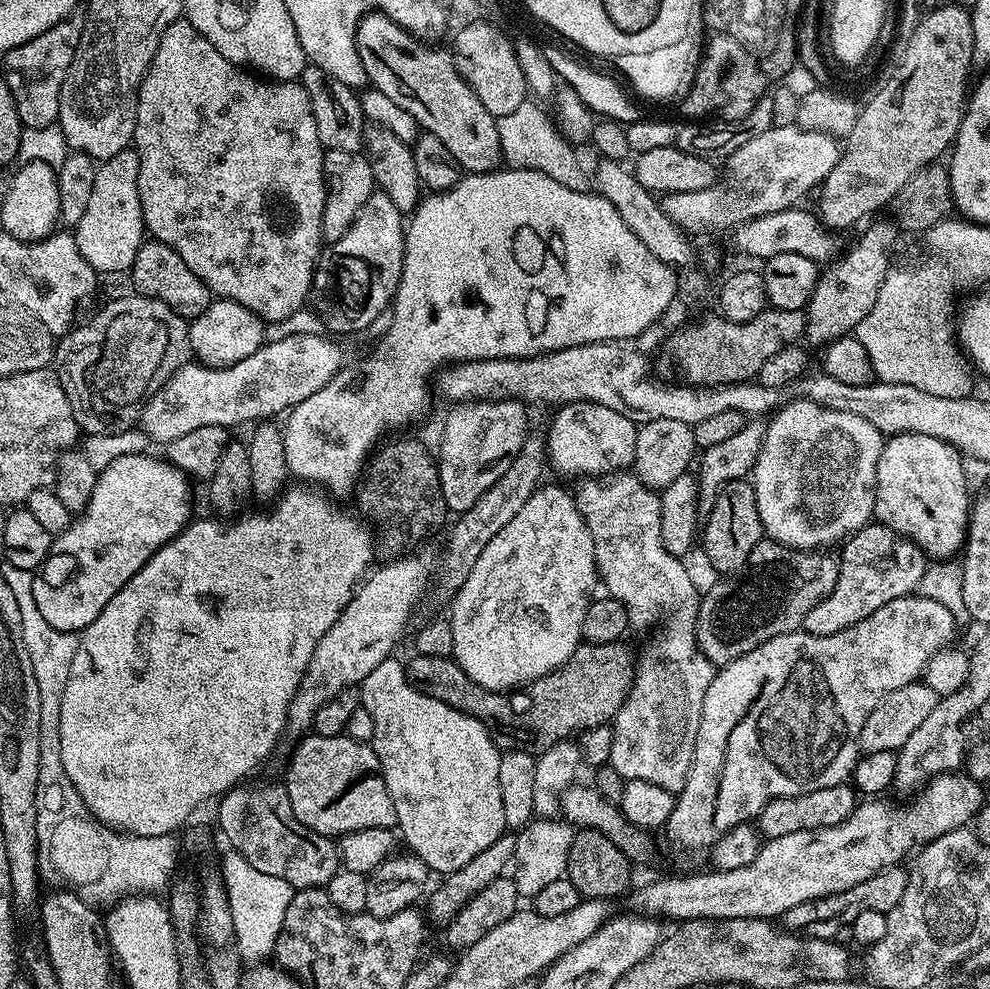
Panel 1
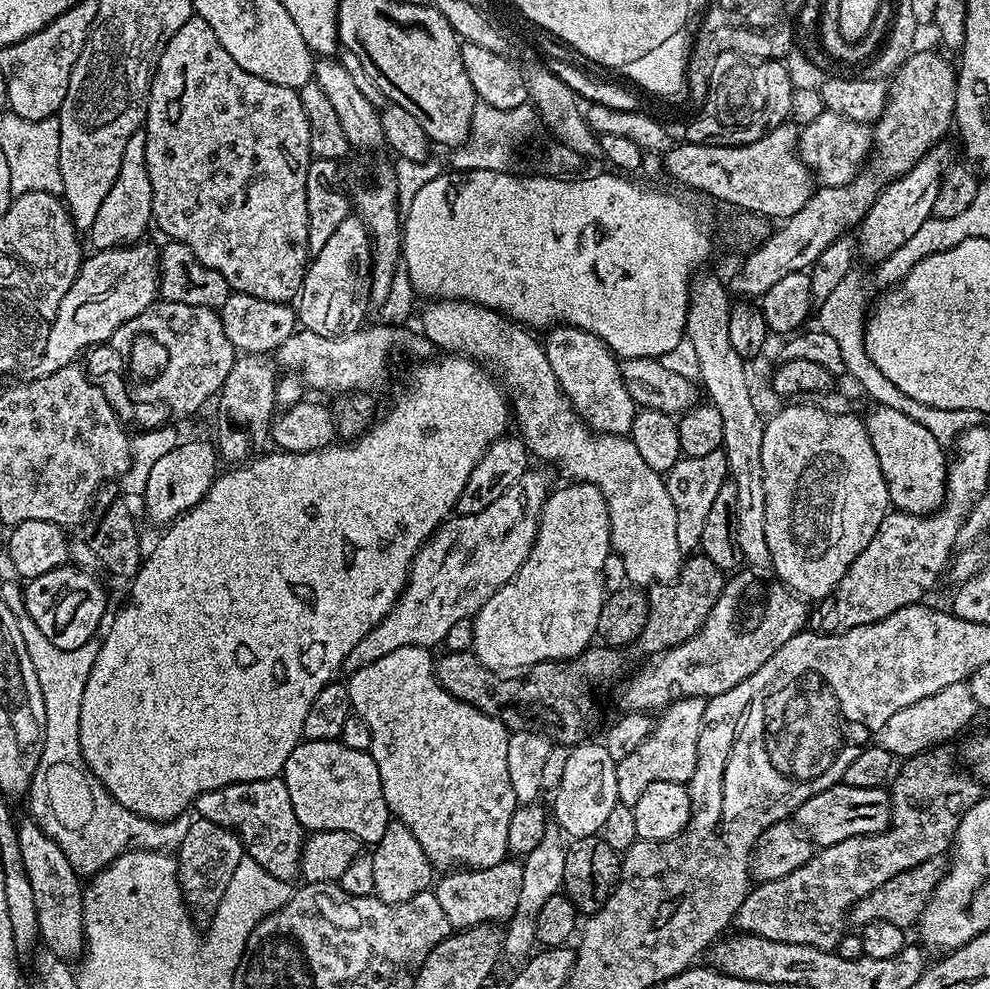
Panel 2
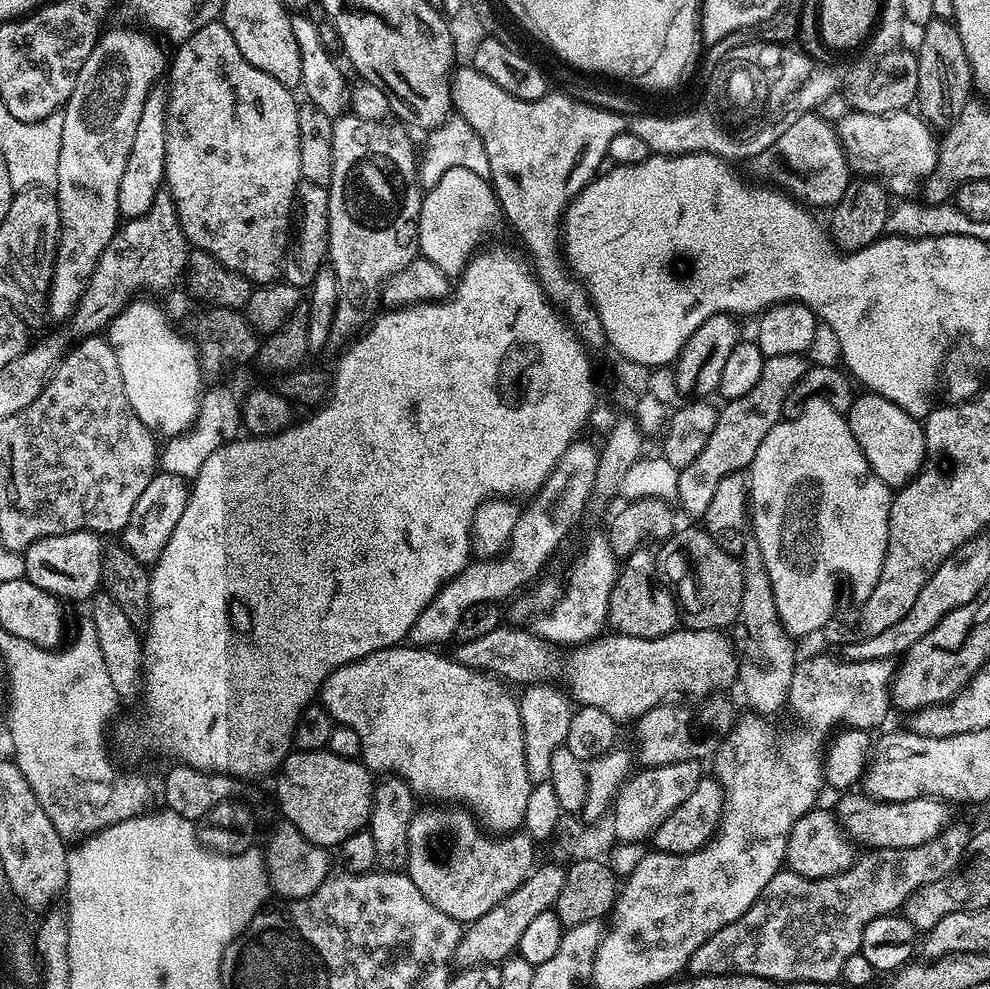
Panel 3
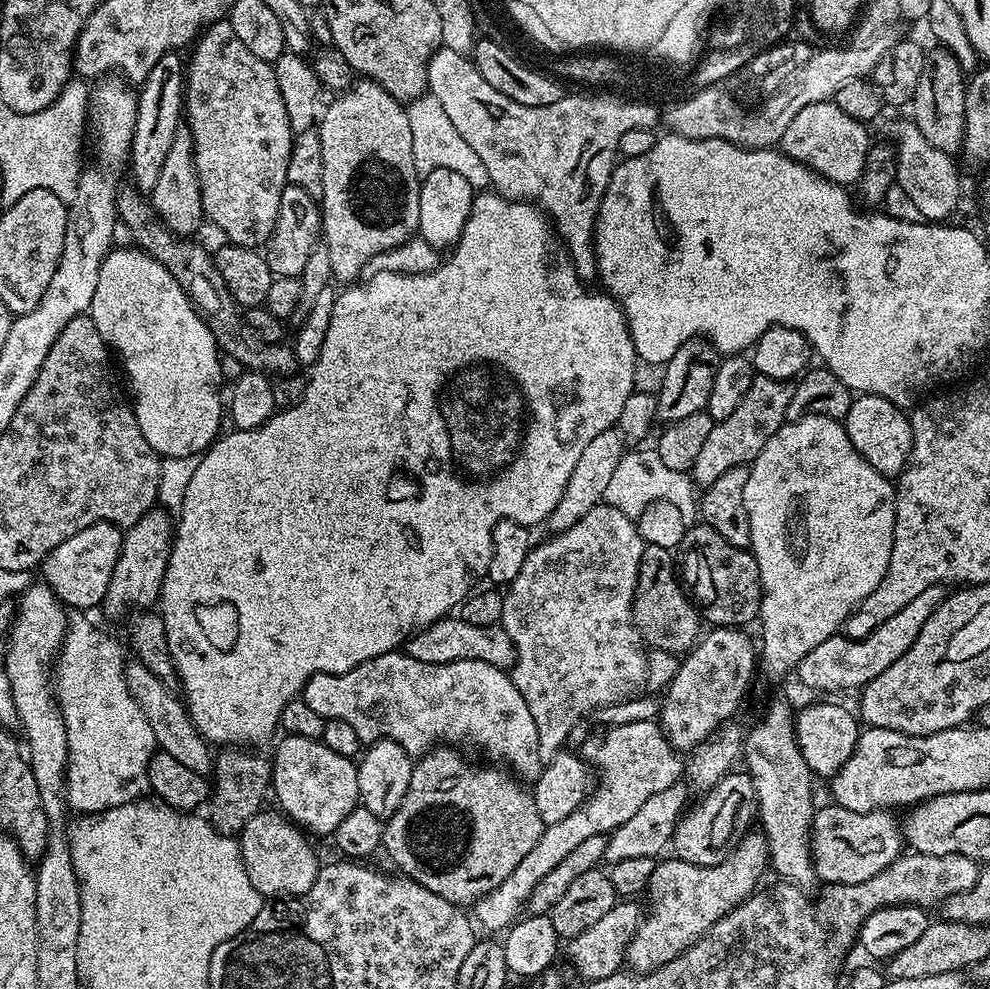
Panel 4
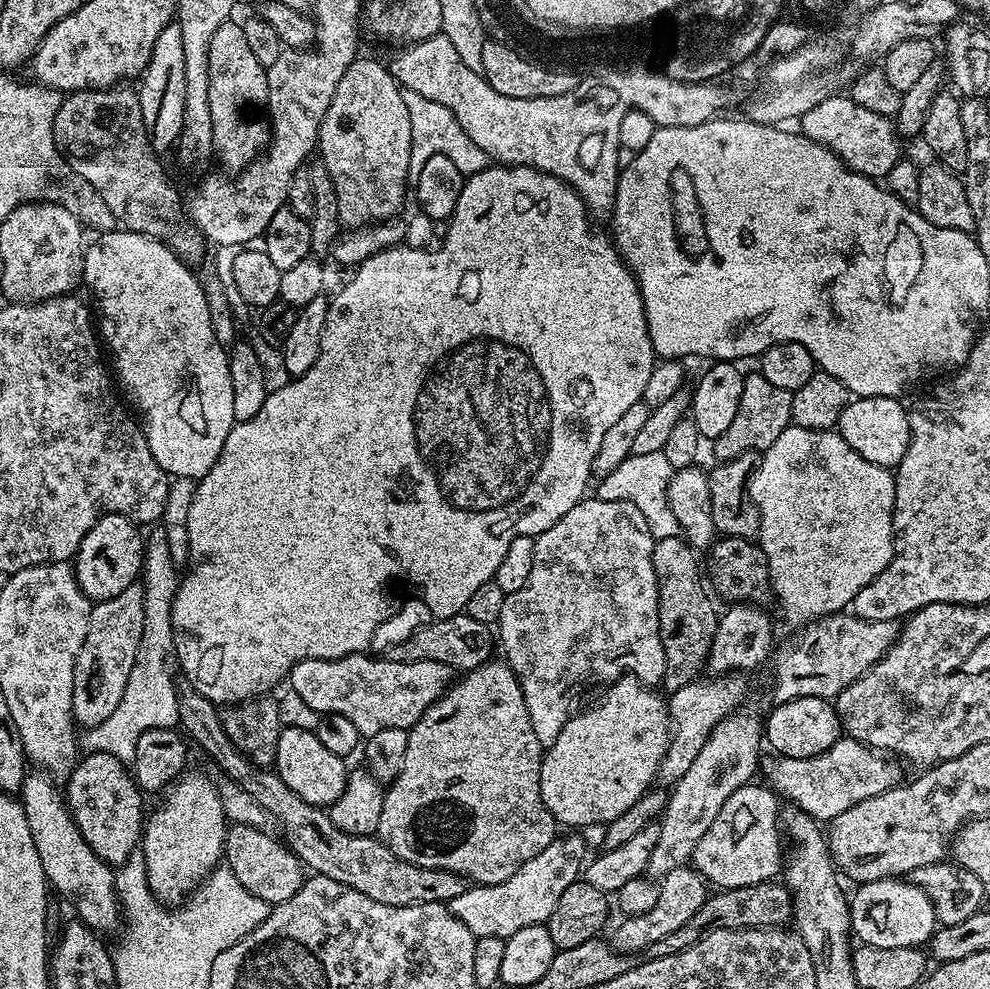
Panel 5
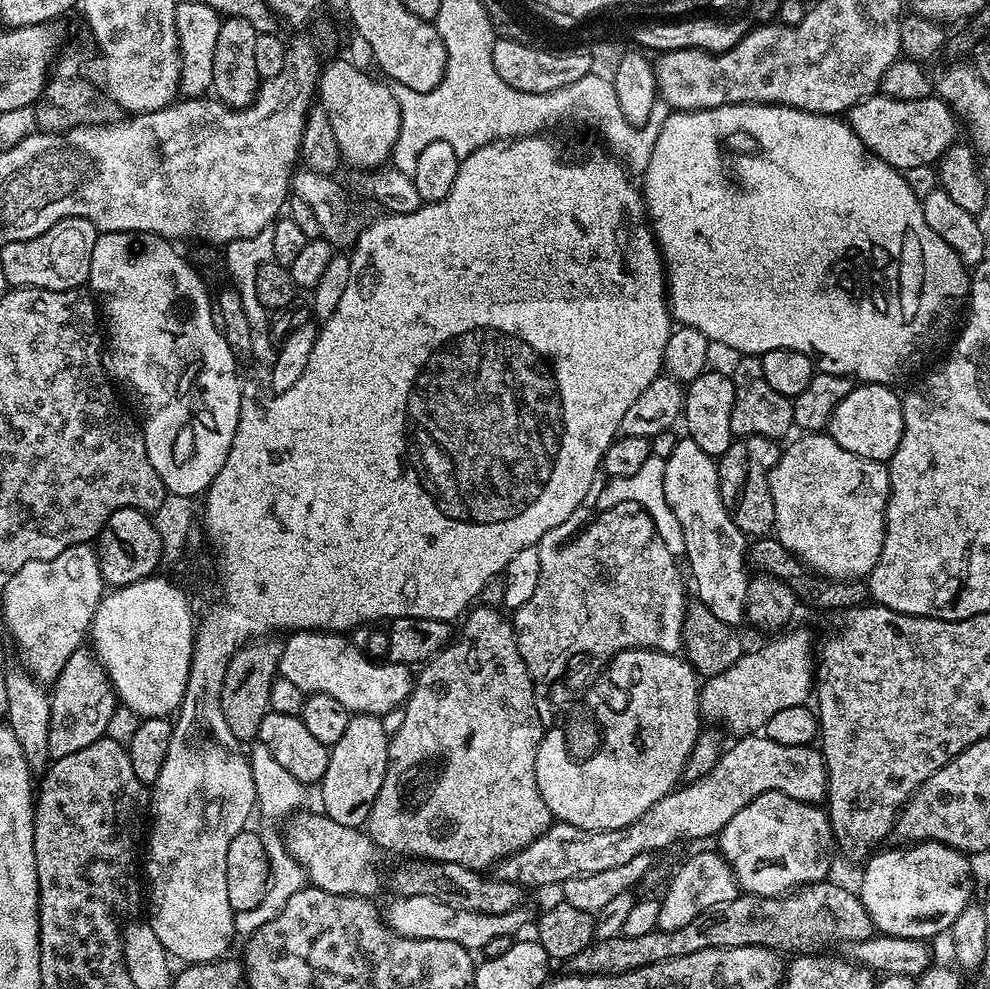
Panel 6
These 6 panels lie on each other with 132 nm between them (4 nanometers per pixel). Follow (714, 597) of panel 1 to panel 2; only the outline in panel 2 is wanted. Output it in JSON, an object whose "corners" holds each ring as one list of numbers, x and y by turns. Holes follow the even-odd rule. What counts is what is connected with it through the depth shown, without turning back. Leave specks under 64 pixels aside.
{"corners":[[737,571,732,574,737,574,737,576,729,575,725,579,720,600,714,602,714,610,710,610,706,622,702,622,702,626,689,640,674,646,669,652,659,653,651,662,645,663,648,664,645,668,638,669,632,677,629,675,619,685,621,686,620,704,624,712,652,714,657,710,667,708,673,700,680,700,684,696,711,698,722,694,738,686,742,678,750,678,750,674,754,674,754,670,758,670,762,662,771,658,776,653,776,649,790,642,790,638,794,638,799,632,805,631,810,620,810,608,801,597,779,582,772,582,772,585,768,585,766,581,759,580,756,577,759,575,755,571,743,571]]}

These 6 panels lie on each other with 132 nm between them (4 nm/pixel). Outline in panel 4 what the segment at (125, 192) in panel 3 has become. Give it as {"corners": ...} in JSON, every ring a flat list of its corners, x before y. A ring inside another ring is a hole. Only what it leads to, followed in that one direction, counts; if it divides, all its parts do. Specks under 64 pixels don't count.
{"corners":[[168,52,150,70,138,92,136,101,136,125,132,150,128,153,127,167,132,168,132,180,136,191,151,194,154,185,162,174,162,166,166,162,166,154,170,154,170,146,174,146,176,127,182,122,184,107,184,89,186,87,186,68,180,64,176,52]]}

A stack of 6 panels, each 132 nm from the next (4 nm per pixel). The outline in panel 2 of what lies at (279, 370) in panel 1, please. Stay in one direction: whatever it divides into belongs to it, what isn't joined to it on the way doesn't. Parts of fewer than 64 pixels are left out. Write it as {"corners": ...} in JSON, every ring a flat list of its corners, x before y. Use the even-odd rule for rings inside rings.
{"corners":[[370,324,344,337,328,337,305,328,297,329,277,348,274,358,281,369,299,374,311,391,314,389,330,392,329,394,358,391,368,394,383,386,393,349,408,350,418,360,433,359,438,352,437,345,419,331,412,332,400,326]]}

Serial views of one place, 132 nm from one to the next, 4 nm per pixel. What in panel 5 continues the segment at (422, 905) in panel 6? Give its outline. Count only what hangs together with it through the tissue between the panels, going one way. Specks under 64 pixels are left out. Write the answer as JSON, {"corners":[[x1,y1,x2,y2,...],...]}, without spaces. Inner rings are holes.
{"corners":[[557,835,550,846,542,850,542,854,534,854,530,862,522,862,522,866,518,866,518,870,514,870,506,882,465,887,458,898,450,901,452,913,478,938,507,938,518,934,518,930,526,930,526,926,547,925,550,914,554,914,554,906,558,906,558,898,562,898,562,890,577,883,586,860,584,840,580,837,583,835,568,835,572,836]]}

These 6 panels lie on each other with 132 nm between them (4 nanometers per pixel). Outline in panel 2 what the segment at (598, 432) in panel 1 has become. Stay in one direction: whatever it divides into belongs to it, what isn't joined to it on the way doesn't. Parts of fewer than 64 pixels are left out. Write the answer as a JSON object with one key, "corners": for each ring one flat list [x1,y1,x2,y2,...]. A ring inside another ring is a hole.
{"corners":[[556,326,545,336,548,337,543,337,542,340,544,353,546,358,550,358,550,366,554,366,554,378,558,378,564,397,572,404,573,410,583,418,589,428,602,436,628,436,632,431,638,405,627,389,627,383,621,372,622,364,616,353,606,346,606,342,602,342,597,336,581,328]]}

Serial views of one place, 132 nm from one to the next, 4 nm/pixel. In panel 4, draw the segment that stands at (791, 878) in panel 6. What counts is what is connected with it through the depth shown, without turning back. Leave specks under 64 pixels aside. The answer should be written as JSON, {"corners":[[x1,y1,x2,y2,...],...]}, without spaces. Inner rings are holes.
{"corners":[[733,770,703,793,700,805,689,807,672,835,670,845,675,859,685,860,698,866,720,864,733,852,743,836,749,835,751,824,758,820,754,782,747,771]]}

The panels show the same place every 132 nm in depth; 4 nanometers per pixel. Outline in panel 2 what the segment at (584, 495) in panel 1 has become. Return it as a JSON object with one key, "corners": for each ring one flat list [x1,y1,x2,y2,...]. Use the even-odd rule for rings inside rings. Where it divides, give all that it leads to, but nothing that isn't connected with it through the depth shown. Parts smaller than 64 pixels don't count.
{"corners":[[432,300,420,312,419,331,444,350,462,350,463,355,491,366,498,373,506,395,510,401,514,420,520,423,519,435,529,453,540,460,549,460,557,464,568,475,569,481,578,484,593,484,602,490,602,498,608,503,608,521,610,522,611,551,620,555,624,563,627,583,632,586,651,586,657,582,671,582,682,567,682,553,678,546,678,534,674,534,674,502,670,502,665,477,646,464,638,446,628,436,602,436,589,428,583,418,572,408,564,397,558,378,554,378,554,366,546,358,543,343,535,340,527,327,508,319,507,316,490,308,481,308,469,300],[684,696,680,700,673,700,659,713,660,720,658,716,653,723,652,732,644,739,642,746,638,746,634,754,622,758,616,764,619,803,629,806,636,804,642,790,646,790,650,782,665,780,687,785,694,774,698,758,698,734,705,703,705,697]]}

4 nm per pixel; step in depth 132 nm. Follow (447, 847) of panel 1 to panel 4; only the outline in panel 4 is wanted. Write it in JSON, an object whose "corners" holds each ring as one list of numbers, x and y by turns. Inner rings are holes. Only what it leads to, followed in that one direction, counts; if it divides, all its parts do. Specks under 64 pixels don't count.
{"corners":[[397,650,382,654,370,662,362,662,358,666,354,666,354,670,346,670,342,674,314,674,314,678,310,678,306,682,302,699,306,702,306,706,311,706,316,713,322,714,325,720,350,722,350,727,357,732,361,745,364,746,370,745,376,740,393,740,401,744,408,751,409,756,419,758,425,752,431,752,439,744,444,746,461,746,460,744,465,744,468,748,477,748,478,751,485,752,492,759,489,761,499,762,505,769,511,770,524,782,535,782,545,766,545,761,541,760,538,754,538,726,534,726,534,718,530,714,530,706,526,706,526,698,522,698,518,686,514,686,511,675,503,668,490,666,490,662,455,660,445,664,431,664,430,662,418,662,418,658,410,658,407,651]]}

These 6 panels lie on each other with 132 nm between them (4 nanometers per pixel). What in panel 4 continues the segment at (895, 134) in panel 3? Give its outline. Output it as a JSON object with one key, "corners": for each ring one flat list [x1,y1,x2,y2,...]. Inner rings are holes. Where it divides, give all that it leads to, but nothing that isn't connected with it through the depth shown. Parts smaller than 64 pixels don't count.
{"corners":[[911,122,900,124,896,128,896,178,895,183,909,195,914,205,918,206,923,219,928,222,944,222,948,215,960,204,960,172,949,153,930,146,922,138,922,130]]}

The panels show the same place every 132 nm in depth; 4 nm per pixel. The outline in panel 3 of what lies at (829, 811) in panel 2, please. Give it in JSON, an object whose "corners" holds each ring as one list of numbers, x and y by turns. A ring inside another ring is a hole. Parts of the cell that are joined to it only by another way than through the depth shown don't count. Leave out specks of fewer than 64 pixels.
{"corners":[[844,794,834,807,837,824,853,845,865,844,868,850,913,848,930,841,946,823,945,805,935,798,921,798,906,802,874,800,867,794]]}

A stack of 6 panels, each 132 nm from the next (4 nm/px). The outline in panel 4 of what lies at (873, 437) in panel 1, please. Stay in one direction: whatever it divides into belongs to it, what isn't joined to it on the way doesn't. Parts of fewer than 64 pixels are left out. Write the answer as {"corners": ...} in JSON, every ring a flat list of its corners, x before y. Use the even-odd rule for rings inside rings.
{"corners":[[803,416,784,423,752,461,746,482,746,514,750,518,750,551,758,562,764,588,758,617,762,672,764,668,770,679,780,680,787,672,795,673,814,646,837,635,844,619,882,582,894,542,896,490,889,477,874,470,854,450,841,421]]}

